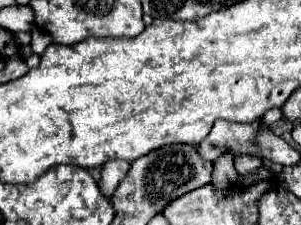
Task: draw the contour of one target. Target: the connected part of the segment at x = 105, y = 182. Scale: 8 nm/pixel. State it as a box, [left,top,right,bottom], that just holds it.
[98,159,130,199]

